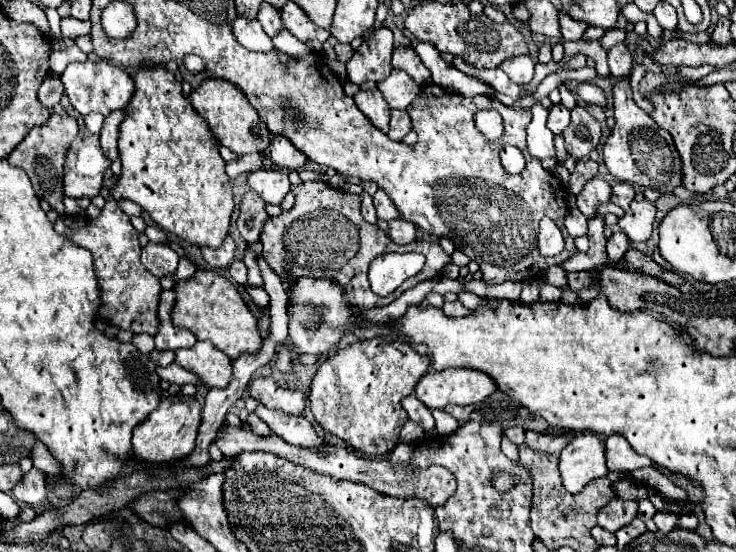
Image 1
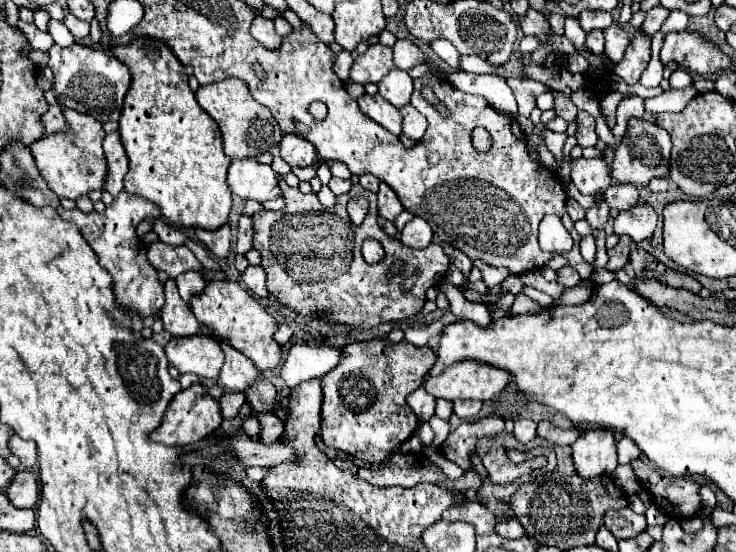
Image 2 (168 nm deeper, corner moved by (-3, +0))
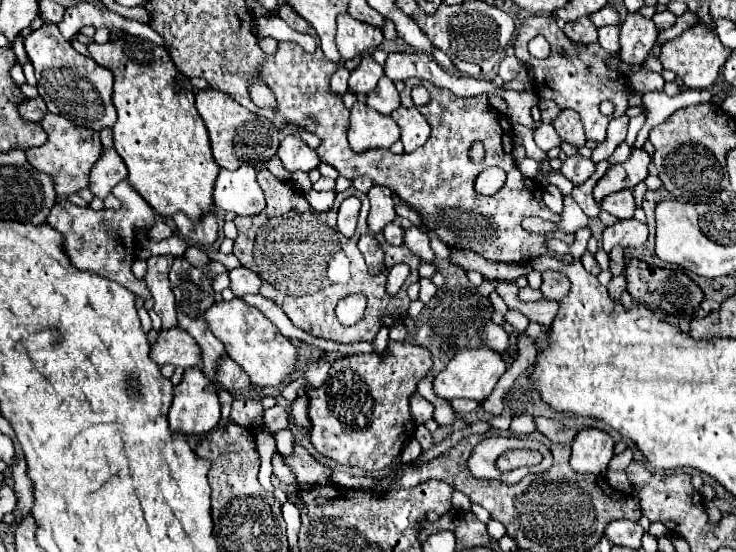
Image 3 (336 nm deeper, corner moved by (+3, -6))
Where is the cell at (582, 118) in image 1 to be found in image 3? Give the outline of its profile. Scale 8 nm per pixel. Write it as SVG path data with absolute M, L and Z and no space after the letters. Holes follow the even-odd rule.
M562 110L554 120L552 120L554 130L564 142L570 142L574 146L584 146L586 136L582 136L582 122L578 120L578 114L574 110Z

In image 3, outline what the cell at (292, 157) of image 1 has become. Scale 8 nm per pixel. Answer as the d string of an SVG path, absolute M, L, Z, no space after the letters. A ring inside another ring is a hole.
M286 136L286 138L280 142L278 156L280 156L284 168L290 170L290 172L296 172L296 170L310 172L310 170L318 168L318 164L320 164L320 158L318 158L316 150L312 150L312 148L310 148L302 138L298 138L298 136Z

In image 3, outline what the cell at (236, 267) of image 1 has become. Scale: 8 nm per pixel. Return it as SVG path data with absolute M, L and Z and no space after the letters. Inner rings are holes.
M184 256L180 258L174 258L172 266L170 266L170 288L176 296L176 314L178 314L178 326L182 330L186 330L194 340L196 344L200 346L200 352L202 352L202 370L208 378L214 378L214 360L218 360L218 356L224 356L224 348L222 344L218 342L218 338L210 332L206 320L204 320L204 312L211 307L215 302L214 290L212 290L212 278L216 274L226 272L224 265L217 261L211 261L210 264L206 264L204 268L198 268L194 266L192 262L188 262Z

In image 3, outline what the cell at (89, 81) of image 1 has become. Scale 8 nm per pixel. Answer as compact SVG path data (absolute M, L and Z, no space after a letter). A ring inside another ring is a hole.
M44 24L42 28L34 30L26 40L24 40L24 48L26 48L26 54L34 66L34 72L36 72L36 88L38 88L38 94L42 96L42 100L46 102L48 110L52 114L60 114L60 116L66 116L70 122L78 124L78 126L84 126L84 128L90 128L90 130L96 130L100 132L102 128L112 128L114 126L114 120L116 120L116 108L112 104L112 84L114 84L114 74L108 70L108 68L102 68L98 66L90 56L82 56L78 54L68 40L62 38L60 30L56 24Z

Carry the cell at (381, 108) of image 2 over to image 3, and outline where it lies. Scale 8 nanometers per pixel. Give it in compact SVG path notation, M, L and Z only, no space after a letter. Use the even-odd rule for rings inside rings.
M362 102L354 104L348 130L348 142L354 152L390 148L396 140L400 140L400 128L390 116L382 116Z

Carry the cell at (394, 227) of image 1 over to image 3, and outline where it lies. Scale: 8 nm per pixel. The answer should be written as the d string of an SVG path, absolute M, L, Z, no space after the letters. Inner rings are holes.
M412 226L410 230L406 230L406 234L404 234L404 244L422 260L422 262L428 262L428 264L434 264L434 260L436 260L436 254L434 254L434 250L430 248L430 240L428 240L428 236L420 230L420 228L416 228L416 226Z

